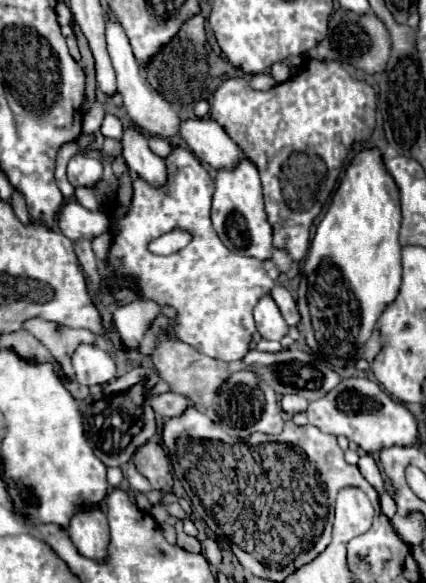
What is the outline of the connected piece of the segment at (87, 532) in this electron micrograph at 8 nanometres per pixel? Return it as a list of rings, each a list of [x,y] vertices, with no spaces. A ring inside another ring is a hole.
[[[90,507],[88,511],[74,515],[68,527],[68,535],[80,555],[94,561],[108,559],[110,531],[108,531],[108,519],[100,509]]]

